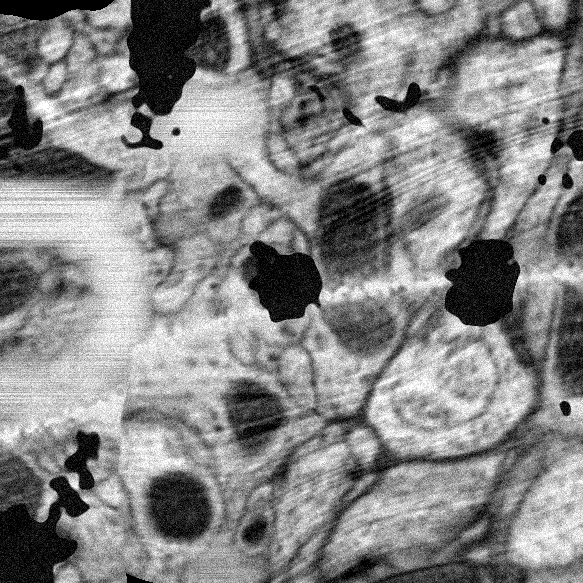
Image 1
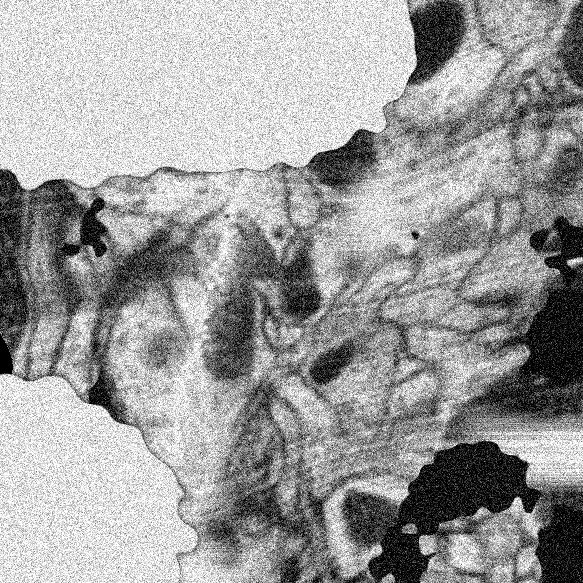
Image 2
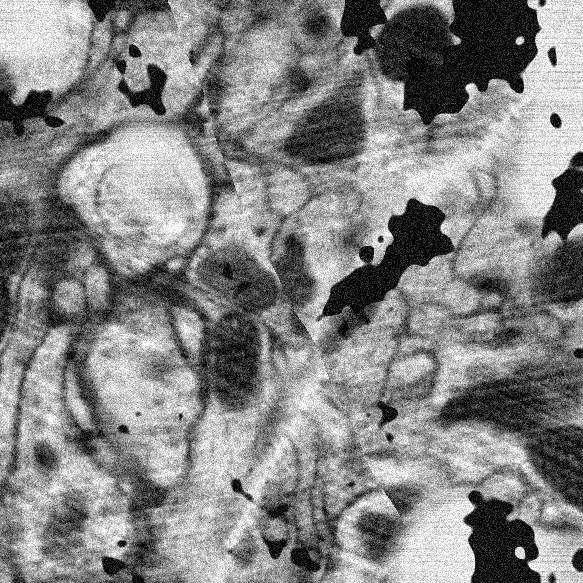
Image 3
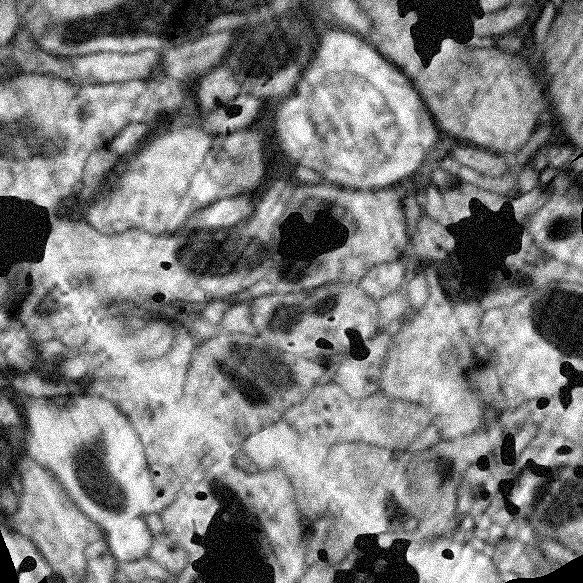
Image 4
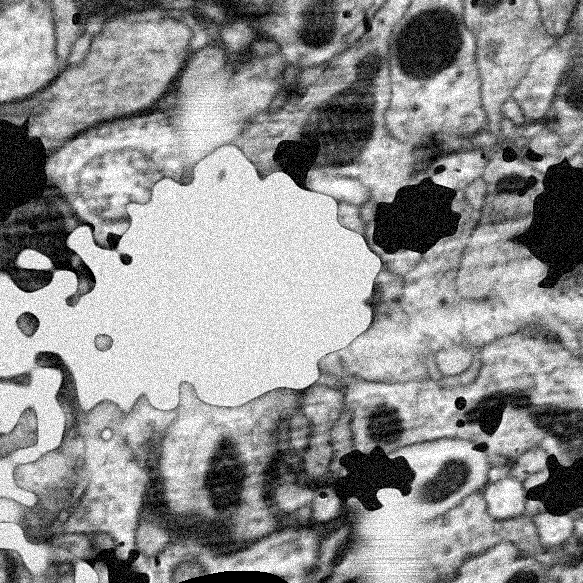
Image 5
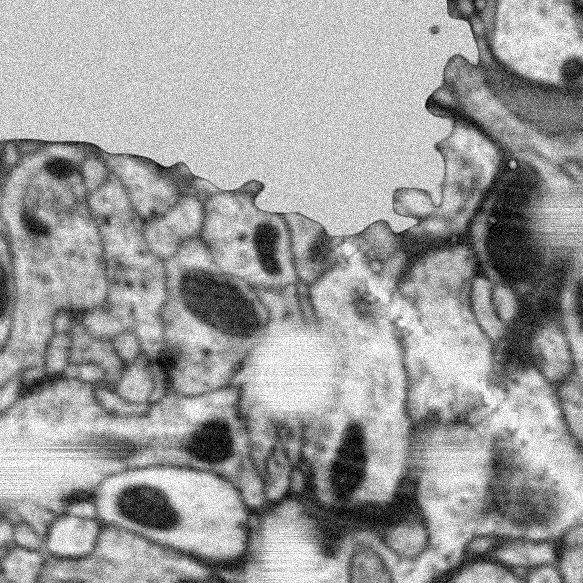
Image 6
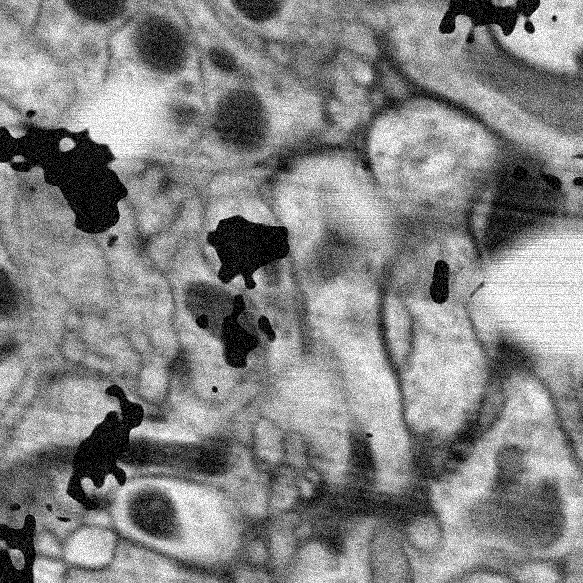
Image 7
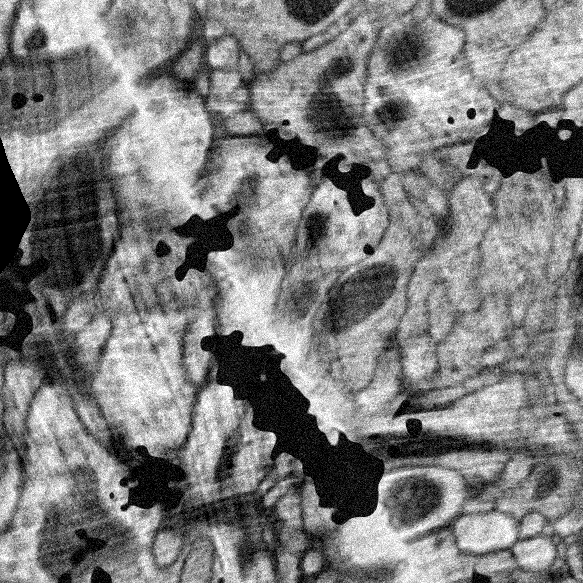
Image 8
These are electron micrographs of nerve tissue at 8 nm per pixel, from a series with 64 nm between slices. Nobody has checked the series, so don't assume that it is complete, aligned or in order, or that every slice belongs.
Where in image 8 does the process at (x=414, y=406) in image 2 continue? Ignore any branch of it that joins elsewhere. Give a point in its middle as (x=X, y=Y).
(x=418, y=354)

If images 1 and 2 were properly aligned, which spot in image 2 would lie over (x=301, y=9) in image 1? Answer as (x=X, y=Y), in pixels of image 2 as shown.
(x=269, y=575)

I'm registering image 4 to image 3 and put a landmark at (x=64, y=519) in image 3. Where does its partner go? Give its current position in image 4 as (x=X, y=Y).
(x=37, y=138)

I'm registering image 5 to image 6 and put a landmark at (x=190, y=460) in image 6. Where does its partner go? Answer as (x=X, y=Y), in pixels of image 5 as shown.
(x=413, y=438)

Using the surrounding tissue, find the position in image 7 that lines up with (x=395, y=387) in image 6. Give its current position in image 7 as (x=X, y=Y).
(x=393, y=408)

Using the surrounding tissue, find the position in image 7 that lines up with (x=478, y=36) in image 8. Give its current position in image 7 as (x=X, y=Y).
(x=97, y=44)

